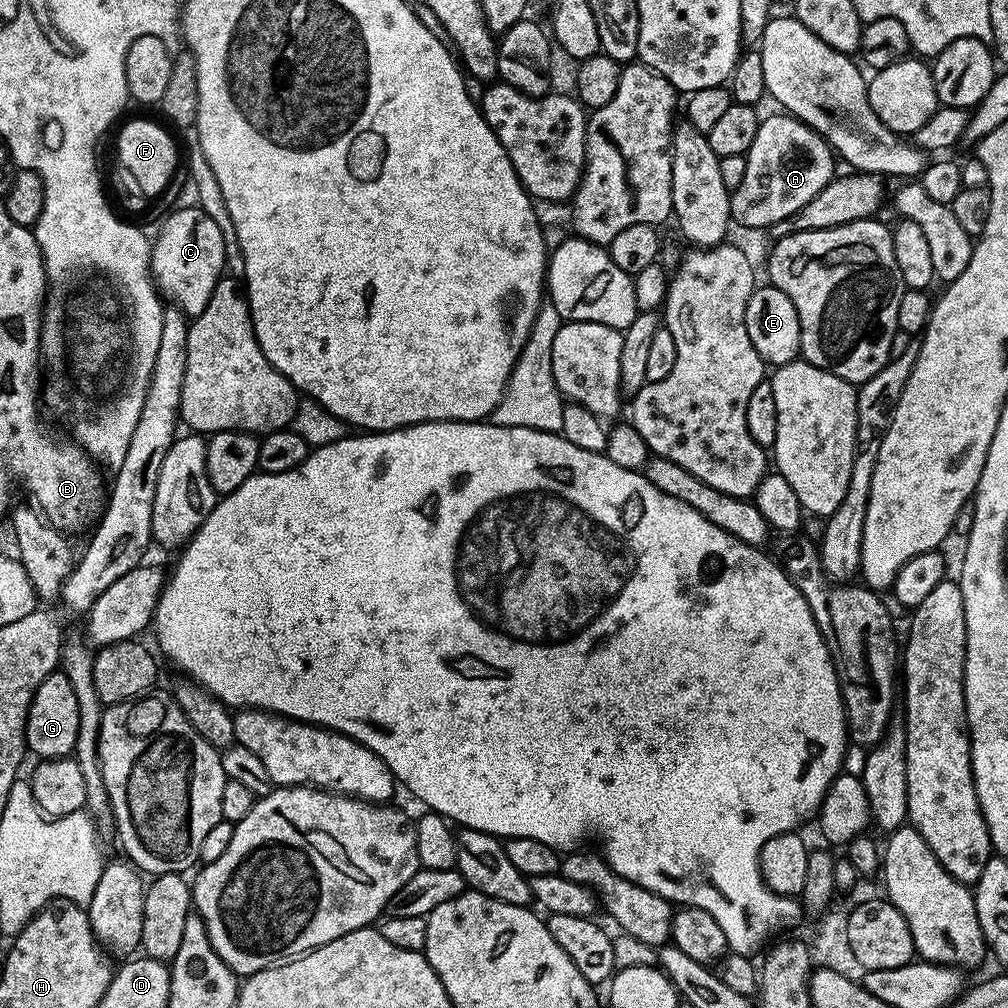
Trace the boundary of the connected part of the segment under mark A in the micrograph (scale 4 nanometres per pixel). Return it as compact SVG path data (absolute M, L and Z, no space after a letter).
M765 115L747 158L746 178L730 194L733 223L766 230L796 213L835 177L836 156L819 133L794 116Z

